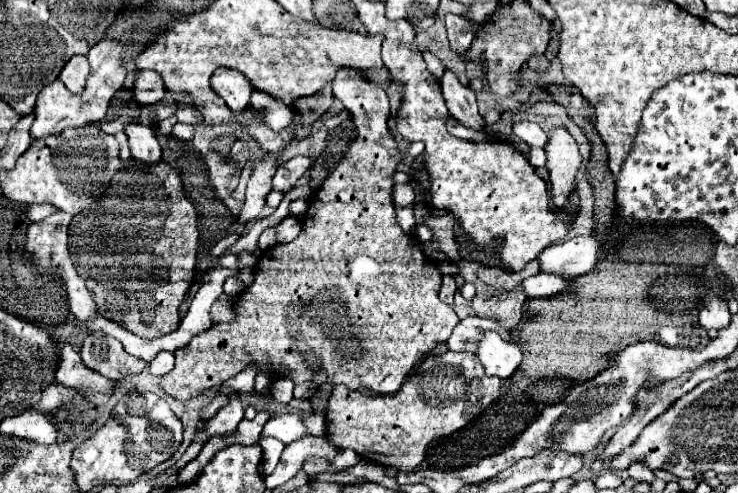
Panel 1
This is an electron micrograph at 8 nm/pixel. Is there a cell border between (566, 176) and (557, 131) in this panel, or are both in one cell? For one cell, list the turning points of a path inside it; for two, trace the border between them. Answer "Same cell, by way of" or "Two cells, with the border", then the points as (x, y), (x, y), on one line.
Same cell, by way of (556, 154)

